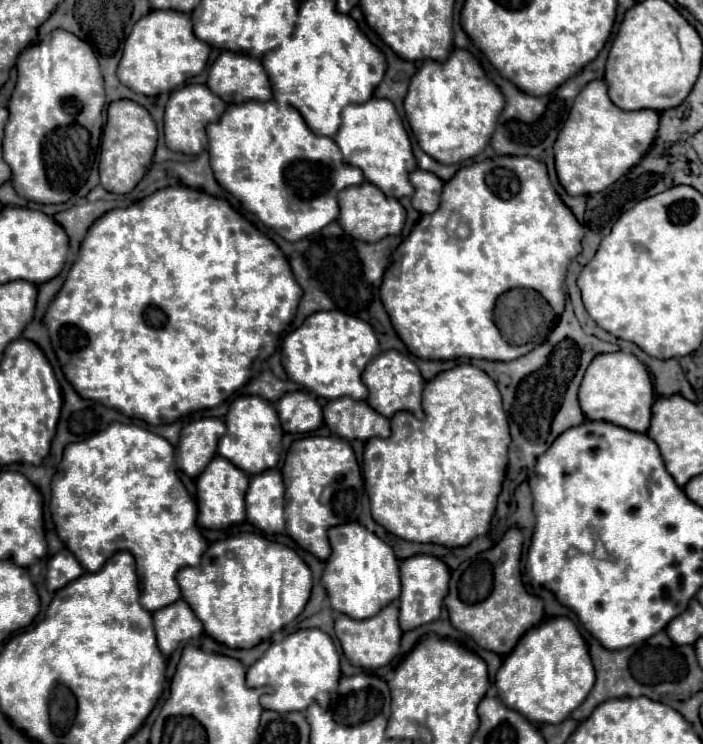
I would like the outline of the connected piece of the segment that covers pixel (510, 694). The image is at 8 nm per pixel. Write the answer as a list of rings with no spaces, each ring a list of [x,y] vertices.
[[[565,616],[547,618],[537,628],[525,632],[517,648],[503,658],[497,676],[503,704],[521,712],[533,724],[563,722],[595,684],[595,670],[587,644],[577,626]]]

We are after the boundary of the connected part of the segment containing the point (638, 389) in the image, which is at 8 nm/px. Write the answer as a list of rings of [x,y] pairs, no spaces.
[[[611,352],[593,358],[579,388],[579,404],[589,420],[605,420],[633,432],[647,432],[653,404],[653,384],[645,366],[629,352]]]

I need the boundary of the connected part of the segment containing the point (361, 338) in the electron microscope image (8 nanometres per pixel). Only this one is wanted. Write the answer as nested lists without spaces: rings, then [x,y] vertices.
[[[315,312],[309,318],[305,318],[305,322],[295,328],[293,332],[289,332],[283,338],[283,358],[281,364],[287,372],[287,376],[291,380],[295,380],[297,384],[305,386],[307,390],[315,392],[321,398],[341,398],[341,396],[349,396],[353,400],[365,400],[367,396],[367,388],[361,380],[361,372],[365,370],[365,366],[369,364],[369,360],[373,356],[379,354],[379,344],[377,344],[377,336],[373,332],[373,328],[355,316],[345,316],[343,312]]]

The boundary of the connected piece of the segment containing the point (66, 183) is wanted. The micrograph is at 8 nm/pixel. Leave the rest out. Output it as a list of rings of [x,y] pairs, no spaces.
[[[53,30],[48,39],[29,46],[17,58],[17,86],[9,100],[9,122],[3,138],[3,158],[11,166],[19,196],[43,204],[67,202],[85,182],[95,164],[101,138],[104,80],[91,46],[67,30]]]

